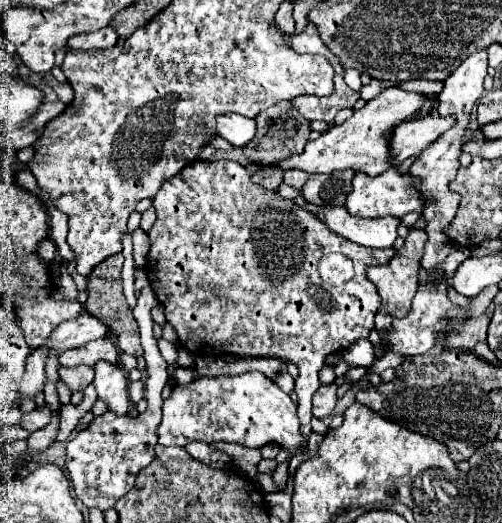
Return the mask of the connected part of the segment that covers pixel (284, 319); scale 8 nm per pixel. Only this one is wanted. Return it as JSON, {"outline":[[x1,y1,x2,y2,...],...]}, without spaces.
{"outline":[[217,160,217,162,191,162,181,172,177,172,173,178,165,180,157,196,153,198,153,206,157,212,157,220,153,228,149,230,151,250,147,254,147,266,149,266,149,282,159,298,159,302,165,308,167,322,177,330,181,346,185,346,191,354,199,356,203,354,237,354,243,358,279,358,283,362,293,362,299,368,299,376,295,380,295,392,299,396,299,422,301,422,301,434,303,438,309,438,311,434,311,398,317,392,319,384,319,370,325,364,325,358,333,352,349,348,359,338,369,338,369,334,375,330,375,314,381,308,381,298,377,296,373,284,365,278,365,270,369,266,387,266,393,256,395,248,367,248,361,244,355,244,335,232,331,232,325,222,319,218,313,218,311,212,297,206,293,200,287,200,279,196,277,192,271,192,267,188,261,188,259,184,251,182,251,174,245,166,231,160]]}

